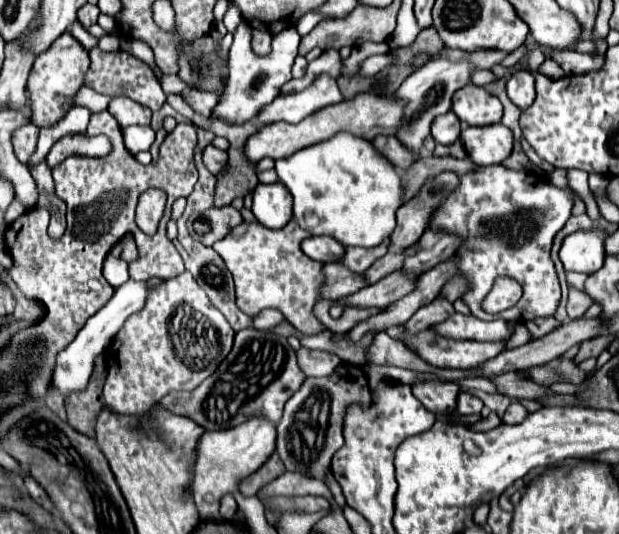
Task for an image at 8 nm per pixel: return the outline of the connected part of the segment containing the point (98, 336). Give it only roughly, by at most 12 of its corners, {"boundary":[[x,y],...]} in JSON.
{"boundary":[[128,280],[58,354],[52,386],[82,392],[96,358],[160,280]]}

